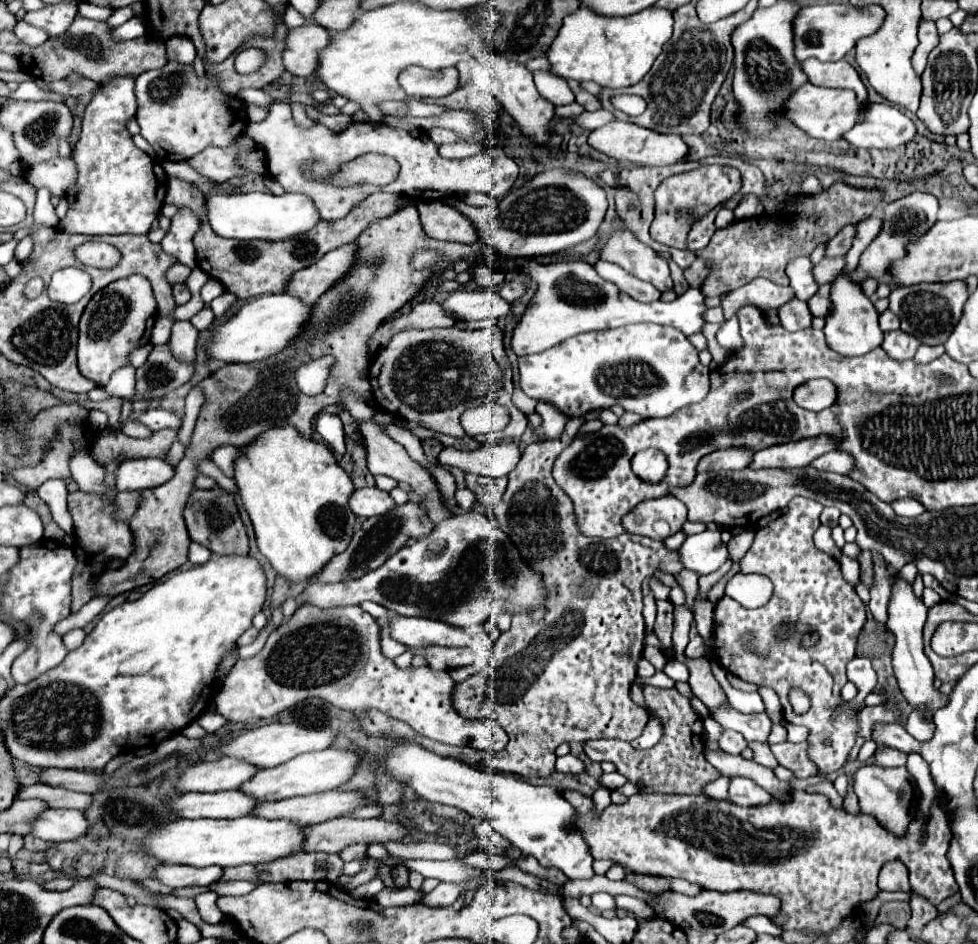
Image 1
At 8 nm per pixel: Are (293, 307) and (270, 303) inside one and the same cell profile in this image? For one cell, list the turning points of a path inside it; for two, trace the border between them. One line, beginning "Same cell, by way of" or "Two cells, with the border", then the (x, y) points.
Same cell, by way of (282, 307)

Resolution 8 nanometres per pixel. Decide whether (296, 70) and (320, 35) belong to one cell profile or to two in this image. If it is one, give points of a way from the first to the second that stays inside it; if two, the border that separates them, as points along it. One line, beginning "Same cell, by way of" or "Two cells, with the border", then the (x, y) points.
Same cell, by way of (308, 54)

